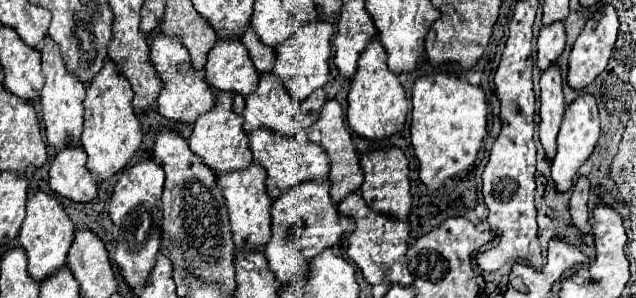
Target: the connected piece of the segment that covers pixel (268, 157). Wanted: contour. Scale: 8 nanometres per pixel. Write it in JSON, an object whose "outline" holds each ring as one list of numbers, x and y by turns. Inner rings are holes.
{"outline":[[258,129,250,133,250,151,252,151,254,163,262,165,268,171,266,193,272,201,280,197,284,191,292,189,294,185,300,185,302,181,324,181,324,177,328,177,328,171,330,171,328,155,320,145,298,143,294,137,282,137,268,129]]}

